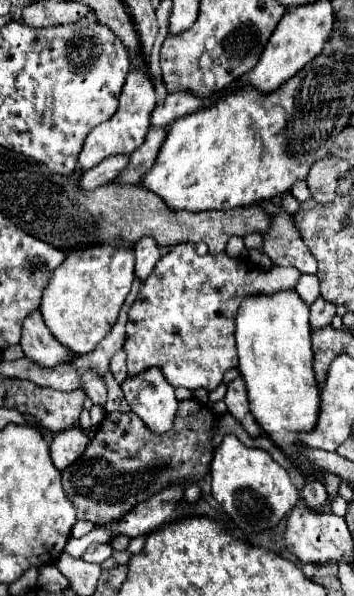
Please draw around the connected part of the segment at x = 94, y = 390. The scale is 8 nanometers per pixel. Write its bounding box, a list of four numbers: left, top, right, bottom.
[81,369,107,405]

